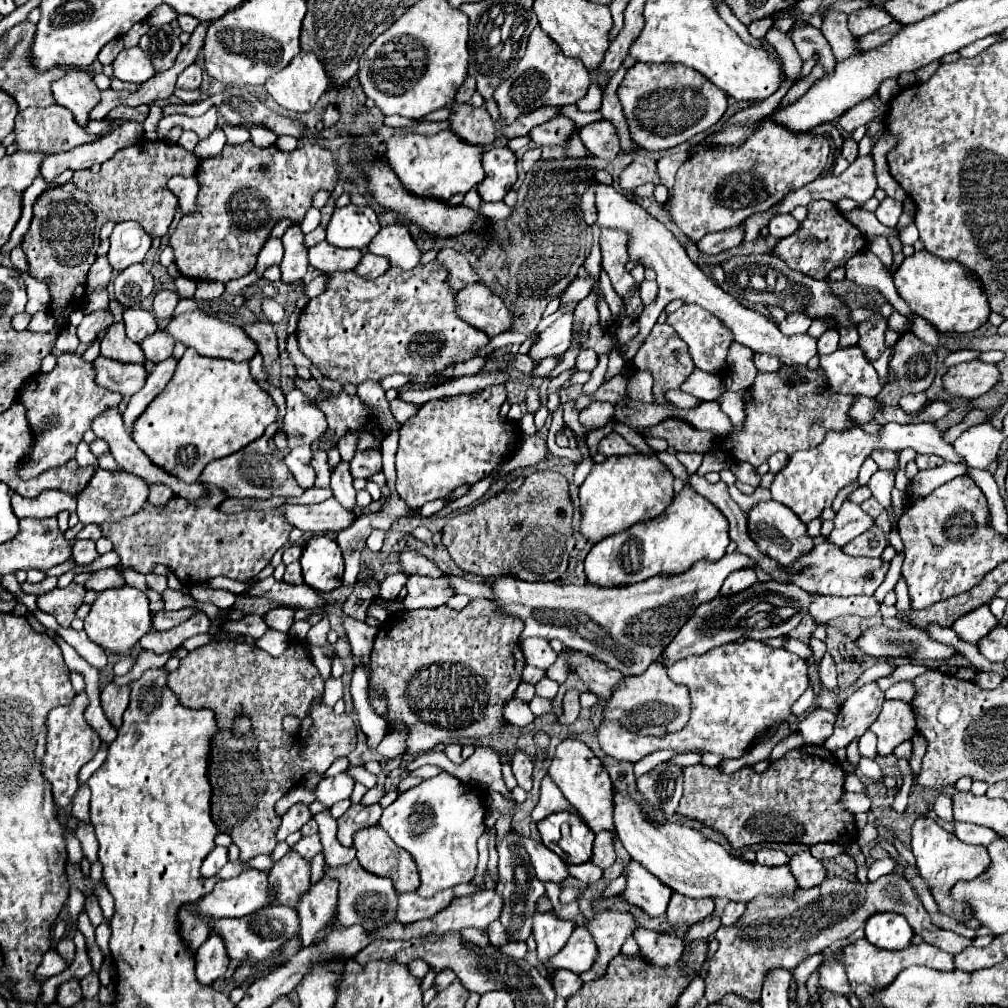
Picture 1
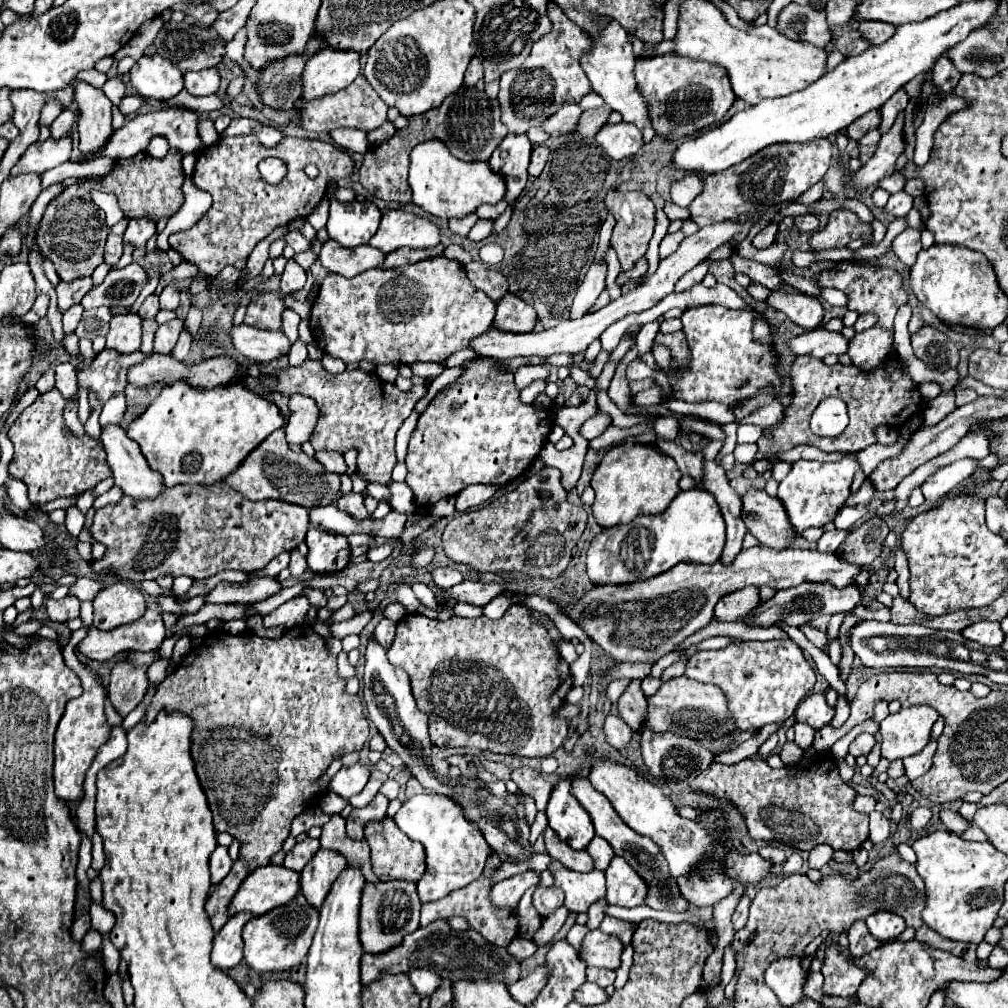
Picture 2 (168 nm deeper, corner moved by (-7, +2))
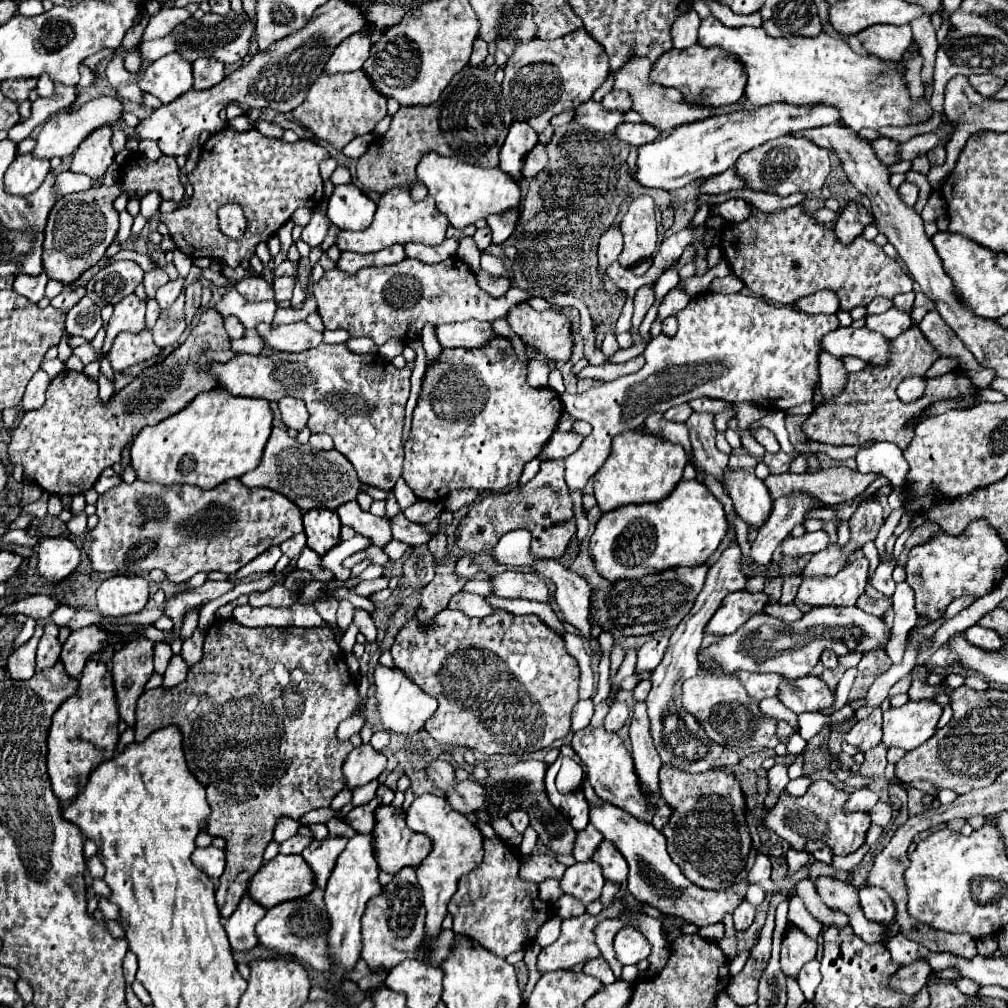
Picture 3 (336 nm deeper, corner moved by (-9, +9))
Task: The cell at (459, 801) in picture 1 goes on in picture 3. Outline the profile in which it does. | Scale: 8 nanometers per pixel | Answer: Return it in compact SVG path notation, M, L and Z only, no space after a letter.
M423 794L413 800L407 810L407 826L413 832L429 836L433 842L431 854L417 868L417 878L423 890L423 904L427 908L425 932L429 936L437 936L441 932L441 922L447 914L447 904L457 890L459 878L463 874L469 874L483 860L483 834L463 814L455 812L445 798L435 794Z

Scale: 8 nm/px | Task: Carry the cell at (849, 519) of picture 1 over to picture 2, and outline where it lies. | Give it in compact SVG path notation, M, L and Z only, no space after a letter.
M839 529L827 531L827 533L823 533L823 539L817 541L817 551L821 551L821 553L835 553L845 537L847 537L847 531L839 531Z

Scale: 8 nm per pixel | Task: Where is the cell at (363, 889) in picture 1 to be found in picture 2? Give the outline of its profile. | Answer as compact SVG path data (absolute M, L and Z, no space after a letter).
M381 881L377 885L365 883L361 897L361 915L359 915L359 935L365 953L379 955L403 943L407 933L419 929L419 909L421 901L417 897L415 883L409 881Z

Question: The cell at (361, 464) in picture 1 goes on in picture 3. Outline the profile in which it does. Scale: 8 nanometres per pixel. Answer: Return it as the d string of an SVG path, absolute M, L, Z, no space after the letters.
M311 434L309 444L311 444L315 450L333 450L333 448L335 448L329 434Z

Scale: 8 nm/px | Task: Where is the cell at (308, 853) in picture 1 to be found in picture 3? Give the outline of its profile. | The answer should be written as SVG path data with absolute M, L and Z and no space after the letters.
M297 834L297 836L281 842L279 852L281 852L281 854L301 854L301 852L311 844L311 840L313 840L311 836L301 836L301 834Z

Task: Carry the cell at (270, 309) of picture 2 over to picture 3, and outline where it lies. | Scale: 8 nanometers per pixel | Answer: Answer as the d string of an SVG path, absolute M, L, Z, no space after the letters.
M245 276L237 280L235 290L249 302L263 302L263 300L275 300L273 284L267 282L263 276Z

